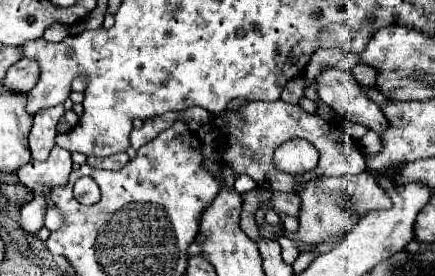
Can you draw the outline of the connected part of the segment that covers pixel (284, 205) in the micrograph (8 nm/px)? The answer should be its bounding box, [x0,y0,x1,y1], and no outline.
[261,194,301,218]

